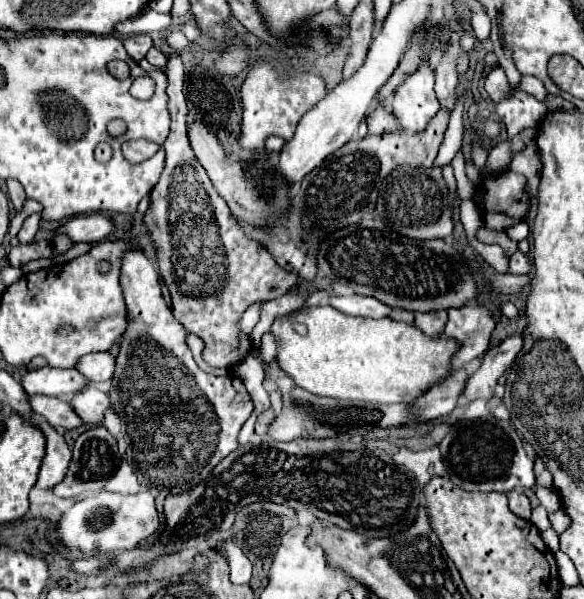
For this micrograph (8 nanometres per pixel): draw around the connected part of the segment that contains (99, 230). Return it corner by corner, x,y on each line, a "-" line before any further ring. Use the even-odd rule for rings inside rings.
100,213
74,217
66,223
62,223
60,227
56,227
56,233
70,237
72,243
82,243
82,241
96,243
96,241
104,239
110,231
112,231
112,223

